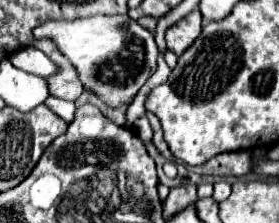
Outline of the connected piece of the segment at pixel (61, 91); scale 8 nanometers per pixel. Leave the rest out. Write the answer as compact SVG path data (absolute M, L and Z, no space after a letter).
M37 41L35 47L41 49L57 65L57 73L47 77L49 79L49 95L67 99L67 101L79 99L79 95L83 93L83 87L81 87L81 81L77 79L77 71L73 69L73 65L57 51L55 45L51 45L47 41Z

